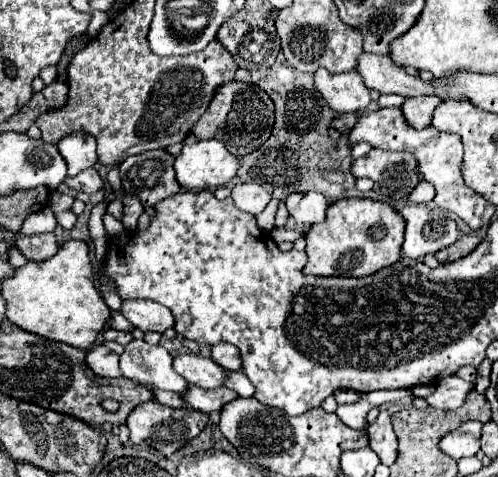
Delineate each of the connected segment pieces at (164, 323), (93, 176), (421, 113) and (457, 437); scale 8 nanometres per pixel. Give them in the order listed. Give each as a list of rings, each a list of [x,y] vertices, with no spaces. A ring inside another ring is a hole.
[[[142,298],[124,300],[120,314],[126,316],[136,328],[144,332],[162,334],[166,328],[174,326],[174,314],[166,306],[152,300],[142,300]]]
[[[86,168],[84,172],[80,172],[76,176],[68,176],[64,180],[64,184],[70,186],[70,188],[74,188],[74,190],[78,190],[78,192],[82,190],[86,194],[94,194],[94,192],[102,190],[104,182],[102,182],[102,178],[98,176],[98,172],[94,168]]]
[[[418,96],[418,98],[406,98],[402,112],[412,128],[428,128],[432,124],[432,116],[436,106],[442,100],[438,96]]]
[[[476,420],[464,422],[460,428],[440,438],[440,450],[454,460],[476,456],[476,452],[480,450],[480,428],[482,424]]]

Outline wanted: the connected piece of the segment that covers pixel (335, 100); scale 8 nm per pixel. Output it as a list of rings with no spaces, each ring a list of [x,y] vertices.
[[[320,68],[314,72],[314,82],[334,112],[356,114],[372,102],[370,90],[364,86],[356,70],[332,74]]]

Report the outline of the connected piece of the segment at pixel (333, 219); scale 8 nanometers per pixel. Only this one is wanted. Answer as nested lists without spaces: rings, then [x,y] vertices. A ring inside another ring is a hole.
[[[346,198],[334,202],[326,212],[326,220],[314,224],[304,238],[308,254],[304,274],[364,278],[400,260],[404,218],[386,202],[376,202],[370,198]]]

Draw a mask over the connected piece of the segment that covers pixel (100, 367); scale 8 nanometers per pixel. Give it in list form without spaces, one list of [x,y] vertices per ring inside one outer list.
[[[104,344],[94,346],[92,350],[88,350],[86,356],[86,364],[92,368],[92,372],[96,372],[98,376],[120,376],[120,368],[118,368],[118,354],[108,350]]]

